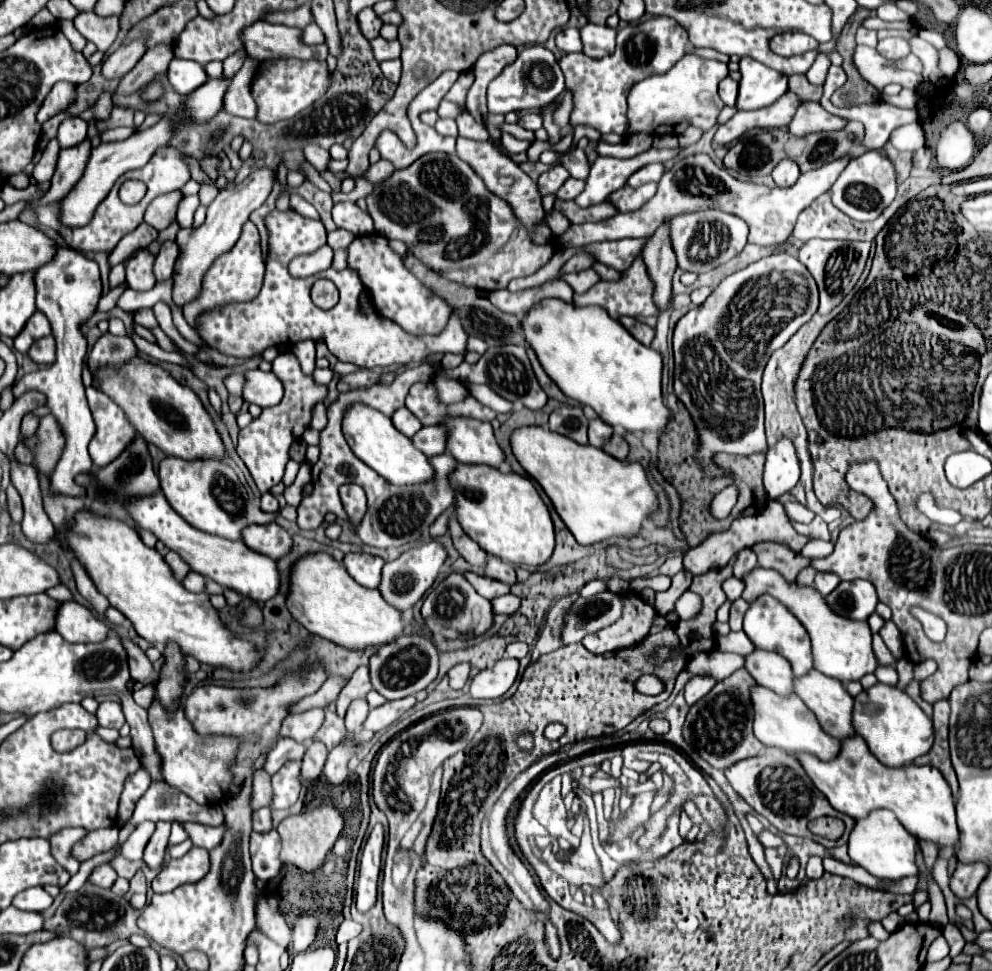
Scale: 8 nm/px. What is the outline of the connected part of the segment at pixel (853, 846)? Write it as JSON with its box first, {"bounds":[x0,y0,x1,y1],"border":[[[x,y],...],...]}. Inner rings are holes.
{"bounds":[848,812,918,880],"border":[[[870,812],[870,816],[864,816],[862,820],[856,820],[854,830],[850,832],[848,840],[848,854],[850,858],[866,868],[876,878],[884,880],[900,880],[904,876],[918,876],[918,866],[914,860],[916,850],[916,838],[898,824],[898,818],[892,812]]]}

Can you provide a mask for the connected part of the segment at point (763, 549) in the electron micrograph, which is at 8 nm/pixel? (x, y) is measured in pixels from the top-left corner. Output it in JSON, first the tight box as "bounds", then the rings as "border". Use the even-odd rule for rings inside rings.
{"bounds":[754,542,810,580],"border":[[[764,542],[756,544],[754,552],[758,556],[758,564],[764,568],[778,570],[786,580],[794,580],[802,568],[808,566],[810,558],[802,556],[800,552],[794,552],[788,546],[776,546],[776,542]]]}

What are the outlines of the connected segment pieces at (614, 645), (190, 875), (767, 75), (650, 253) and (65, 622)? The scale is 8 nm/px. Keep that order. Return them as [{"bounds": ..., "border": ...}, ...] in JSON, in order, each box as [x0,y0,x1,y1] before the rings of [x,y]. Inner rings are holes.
[{"bounds":[582,594,656,654],"border":[[[624,594],[624,614],[612,626],[582,638],[593,654],[604,654],[638,644],[649,634],[656,610],[636,594]]]},{"bounds":[152,848,210,894],"border":[[[190,848],[182,858],[170,860],[158,876],[152,880],[152,890],[156,894],[166,894],[180,884],[198,882],[210,870],[210,858],[204,848]]]},{"bounds":[738,56,788,110],"border":[[[746,56],[740,60],[740,92],[738,92],[738,110],[758,110],[770,106],[778,96],[788,90],[788,78],[754,58]]]},{"bounds":[642,224,676,312],"border":[[[668,224],[650,236],[642,258],[650,280],[654,280],[654,302],[658,302],[658,308],[662,312],[672,300],[672,276],[676,270],[676,256],[670,248]]]},{"bounds":[56,602,110,642],"border":[[[64,602],[56,618],[56,632],[68,642],[98,642],[106,640],[110,628],[82,604]]]}]

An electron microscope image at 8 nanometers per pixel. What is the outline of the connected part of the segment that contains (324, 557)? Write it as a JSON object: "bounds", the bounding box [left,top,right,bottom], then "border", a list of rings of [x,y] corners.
{"bounds":[286,552,406,650],"border":[[[326,552],[304,554],[294,562],[290,570],[286,606],[292,618],[308,632],[318,634],[344,648],[362,650],[368,646],[382,646],[402,636],[406,628],[400,612],[392,608],[378,590],[358,586],[358,582],[350,578],[346,568],[342,568],[342,564]]]}

